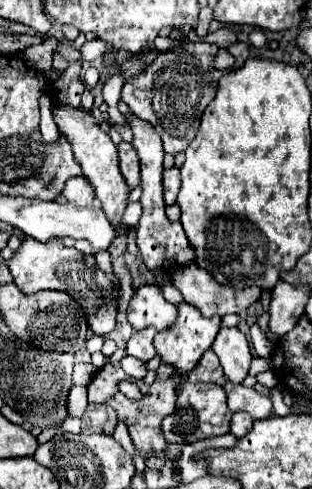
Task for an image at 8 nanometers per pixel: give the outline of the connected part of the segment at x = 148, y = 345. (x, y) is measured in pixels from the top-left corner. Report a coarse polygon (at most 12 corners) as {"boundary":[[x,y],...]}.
{"boundary":[[155,329],[137,331],[127,341],[127,353],[139,361],[149,361]]}

